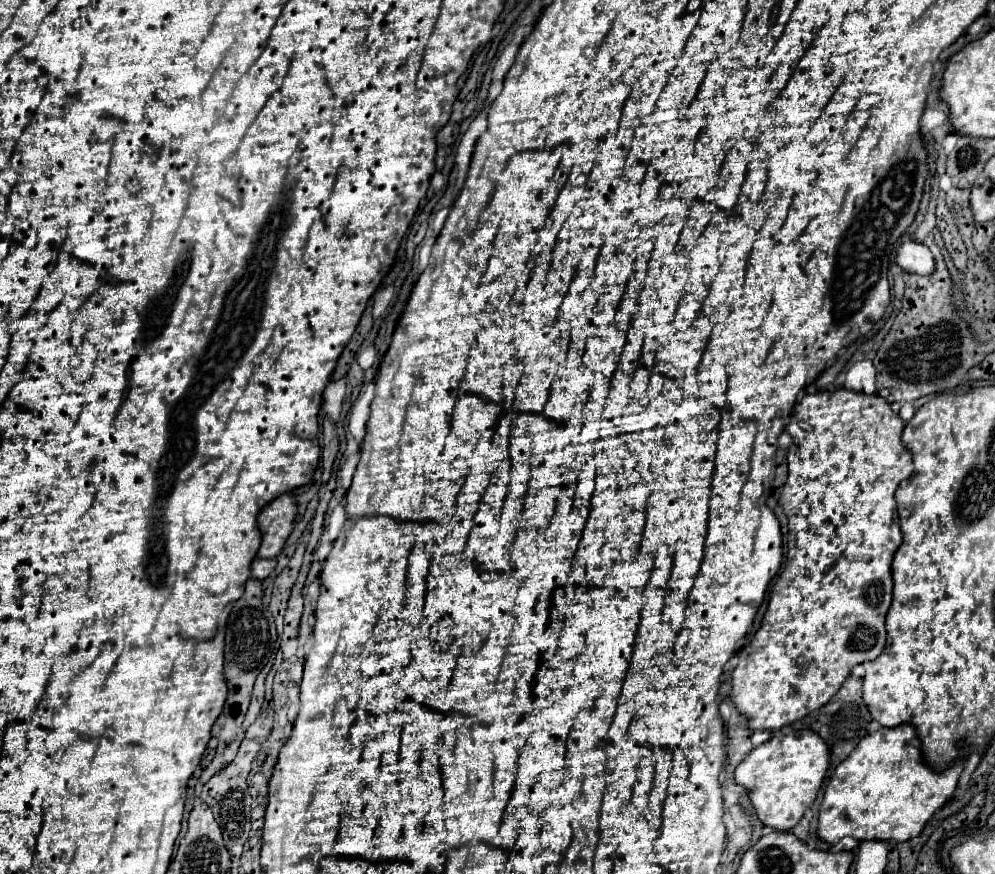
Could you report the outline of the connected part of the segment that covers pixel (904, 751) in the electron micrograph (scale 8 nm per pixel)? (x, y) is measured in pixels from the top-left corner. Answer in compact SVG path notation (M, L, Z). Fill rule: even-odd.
M881 727L865 735L857 749L833 771L819 809L817 837L829 845L839 843L843 837L857 841L909 841L917 837L931 815L953 797L963 765L963 759L959 759L947 771L935 773L923 759L913 727Z

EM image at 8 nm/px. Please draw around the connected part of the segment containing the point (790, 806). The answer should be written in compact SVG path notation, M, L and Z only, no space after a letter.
M809 729L793 731L793 733L775 733L771 741L755 747L735 769L735 783L745 787L749 793L749 801L755 809L755 815L765 827L775 831L793 829L803 817L805 809L815 801L823 777L829 767L829 749L817 733L809 733Z

